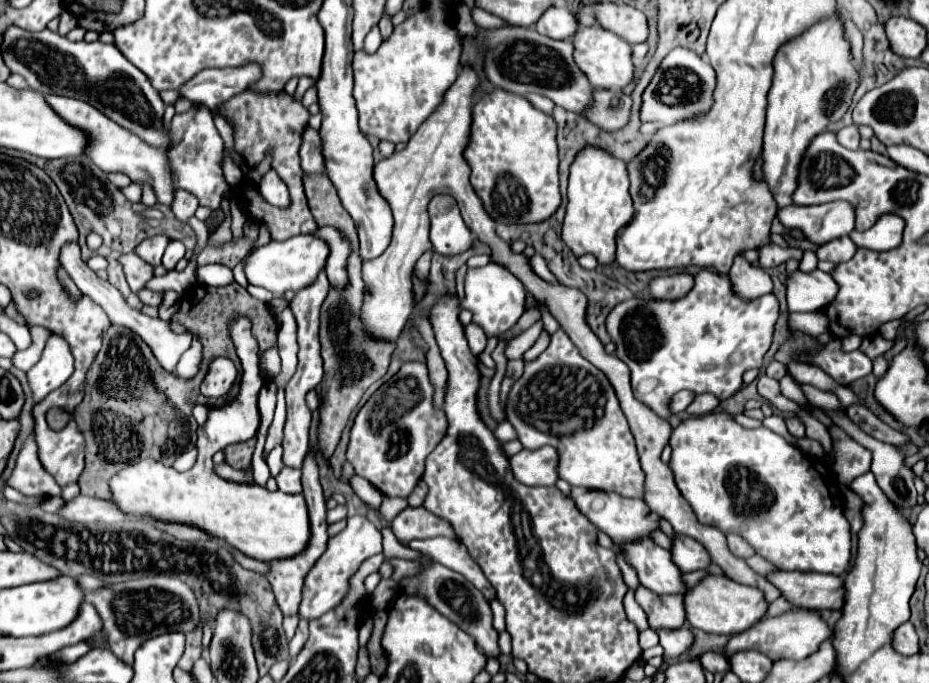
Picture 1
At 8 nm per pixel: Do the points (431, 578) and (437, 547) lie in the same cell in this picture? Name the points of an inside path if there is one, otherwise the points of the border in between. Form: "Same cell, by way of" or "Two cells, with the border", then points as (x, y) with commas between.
Two cells, with the border (432, 561), (462, 574), (491, 602)

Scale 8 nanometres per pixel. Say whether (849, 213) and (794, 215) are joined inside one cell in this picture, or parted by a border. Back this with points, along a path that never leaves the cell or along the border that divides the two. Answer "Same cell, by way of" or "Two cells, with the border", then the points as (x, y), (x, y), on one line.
Same cell, by way of (821, 237)

